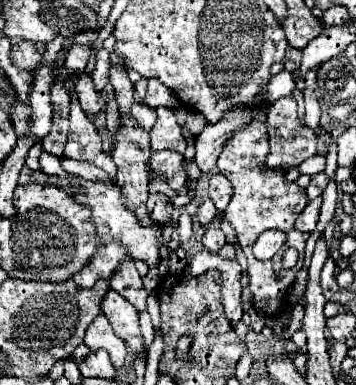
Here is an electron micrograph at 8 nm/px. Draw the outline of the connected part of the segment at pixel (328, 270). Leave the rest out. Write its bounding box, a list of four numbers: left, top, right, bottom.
[321,257,339,301]

